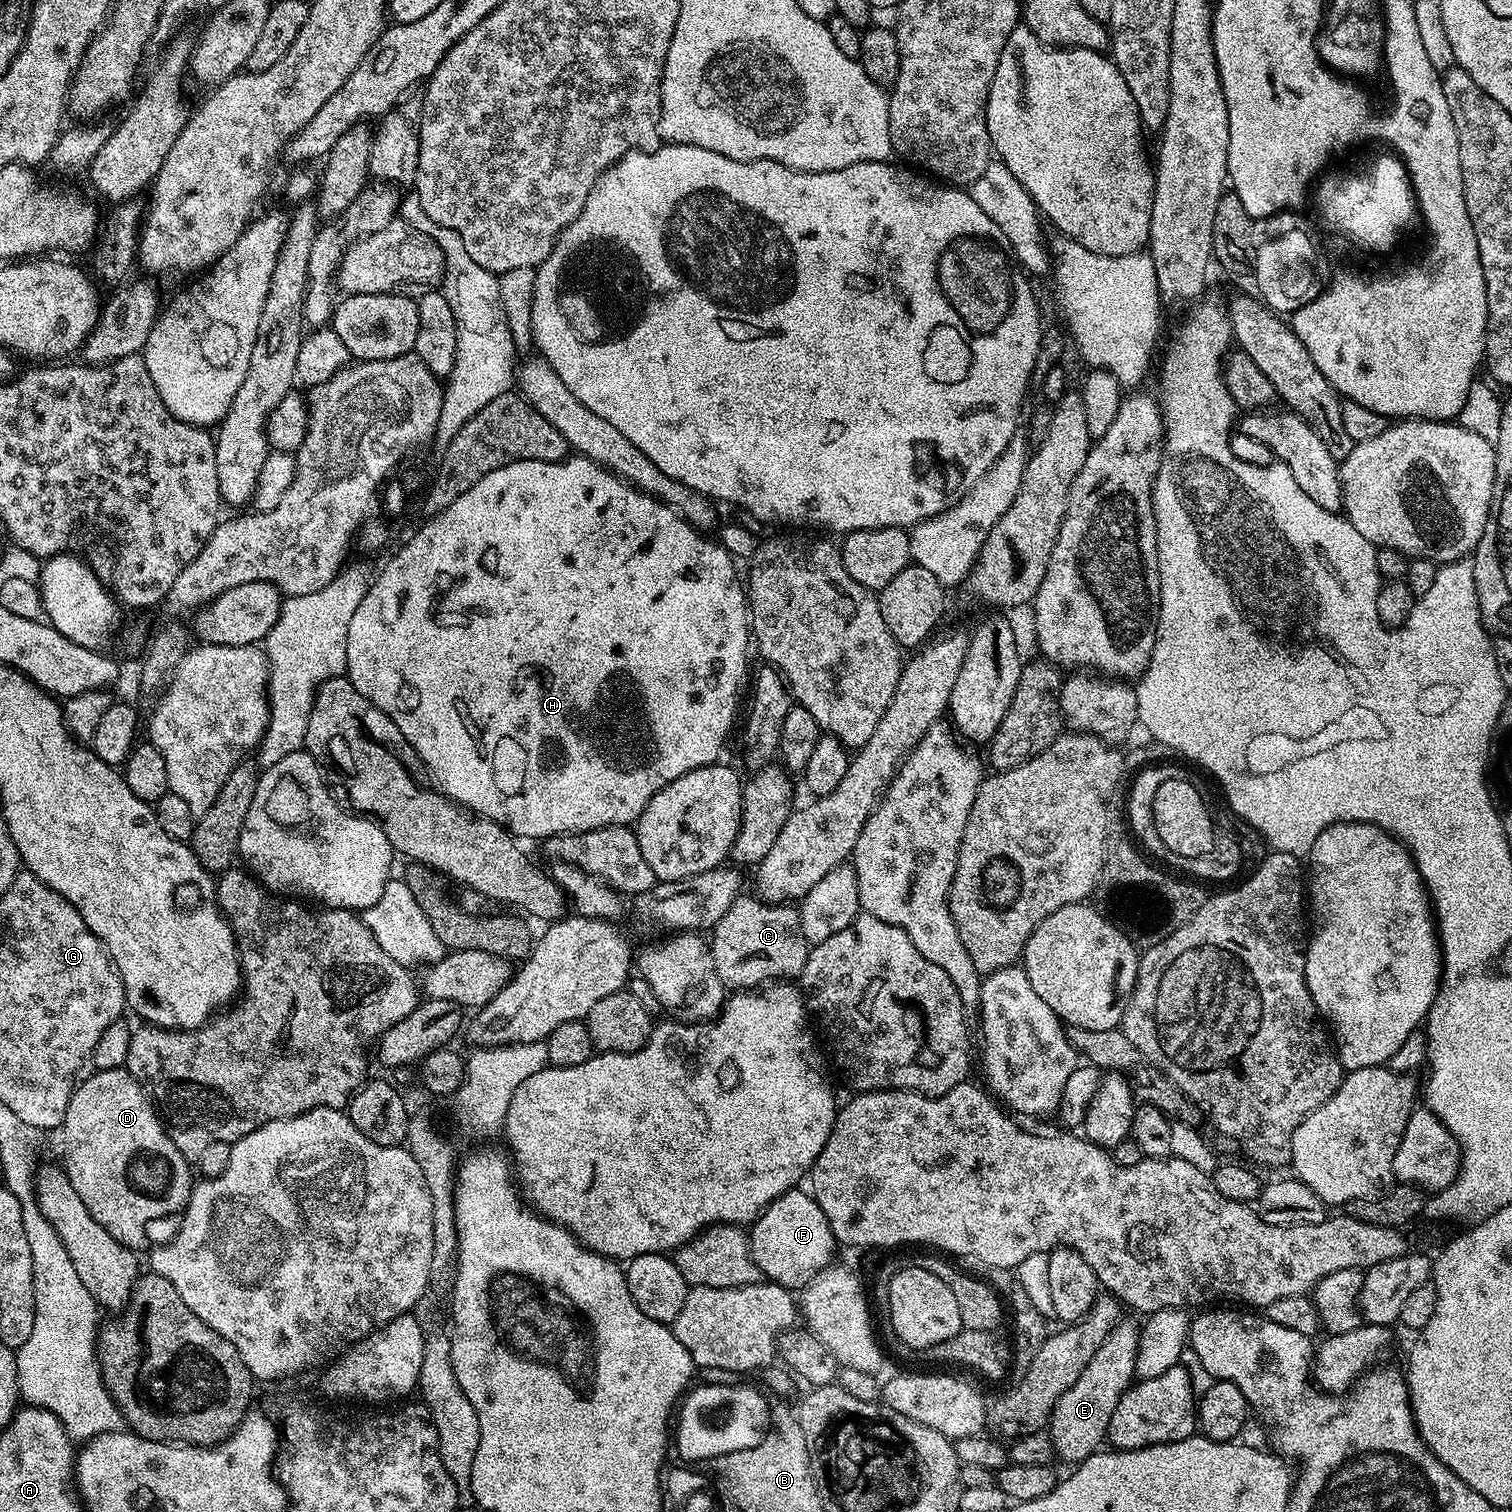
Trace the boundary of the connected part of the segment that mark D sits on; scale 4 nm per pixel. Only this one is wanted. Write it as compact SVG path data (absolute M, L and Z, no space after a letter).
M123 1067L93 1071L88 1079L79 1084L70 1098L70 1106L66 1106L63 1132L62 1167L70 1178L70 1186L78 1190L78 1198L82 1198L82 1206L90 1210L94 1222L98 1222L106 1234L116 1238L123 1248L140 1250L148 1236L148 1227L155 1220L183 1213L194 1187L193 1165L189 1157L183 1156L178 1146L174 1146L164 1121L144 1093L142 1085Z

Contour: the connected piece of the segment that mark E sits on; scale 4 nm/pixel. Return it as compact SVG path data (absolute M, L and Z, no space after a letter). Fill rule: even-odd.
M1127 1318L1116 1323L1106 1334L1105 1341L1098 1350L1095 1350L1094 1356L1090 1358L1074 1386L1066 1390L1053 1406L1046 1431L1053 1453L1059 1459L1061 1456L1068 1466L1075 1466L1088 1456L1093 1456L1105 1443L1110 1418L1114 1418L1114 1410L1122 1394L1134 1383L1140 1329L1139 1323L1135 1324Z

